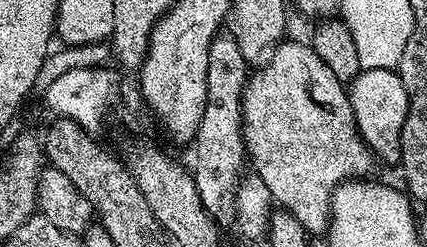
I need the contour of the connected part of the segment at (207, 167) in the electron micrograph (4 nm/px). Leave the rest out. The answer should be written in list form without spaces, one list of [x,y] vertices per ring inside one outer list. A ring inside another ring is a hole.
[[[219,32],[208,49],[207,100],[203,120],[199,120],[199,132],[188,143],[186,150],[189,151],[183,156],[185,166],[194,176],[203,208],[214,220],[228,219],[232,215],[237,185],[247,166],[245,136],[241,127],[241,96],[248,75],[249,63],[239,51],[239,44],[232,33]]]

